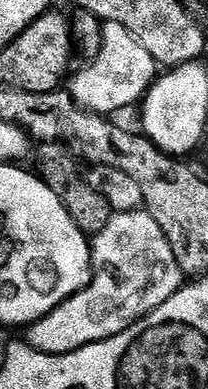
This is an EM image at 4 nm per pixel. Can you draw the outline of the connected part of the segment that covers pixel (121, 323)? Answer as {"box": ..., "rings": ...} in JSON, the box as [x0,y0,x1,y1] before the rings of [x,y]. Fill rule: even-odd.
{"box":[25,209,184,355],"rings":[[[134,209],[132,213],[112,212],[109,223],[105,223],[100,233],[94,234],[90,247],[93,266],[91,281],[80,293],[73,294],[49,311],[49,315],[26,326],[25,340],[29,347],[49,355],[65,355],[113,335],[121,335],[121,331],[161,307],[161,303],[165,303],[165,299],[172,297],[184,284],[184,275],[177,267],[177,259],[173,259],[173,247],[169,247],[165,231],[161,231],[161,227],[157,227],[157,219],[143,209]]]}

